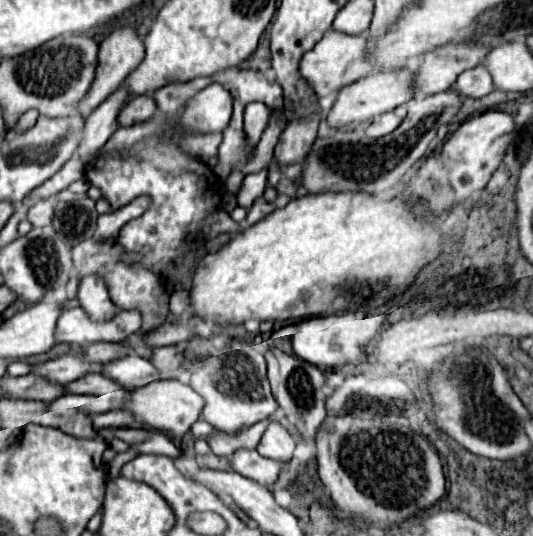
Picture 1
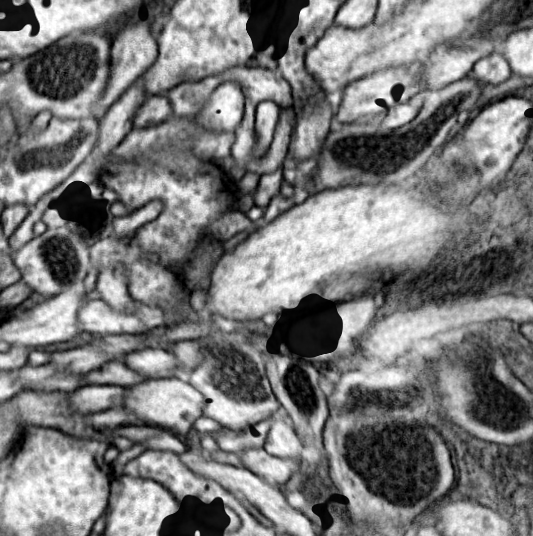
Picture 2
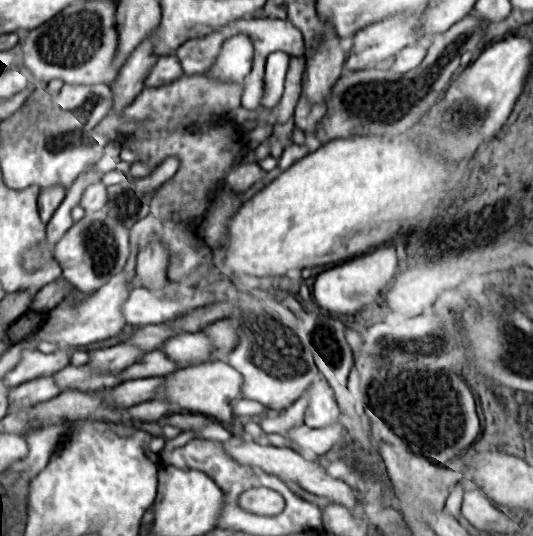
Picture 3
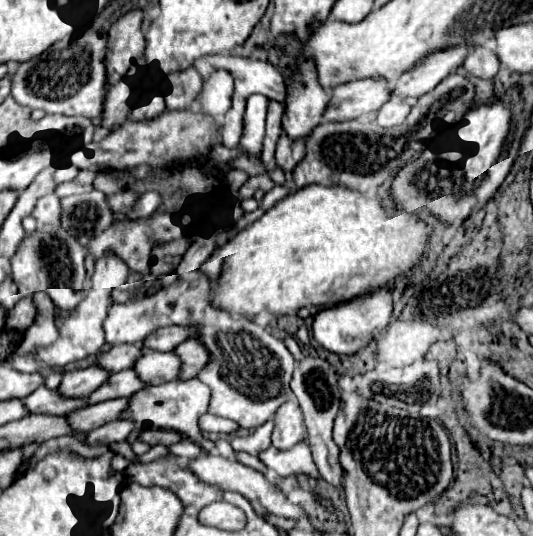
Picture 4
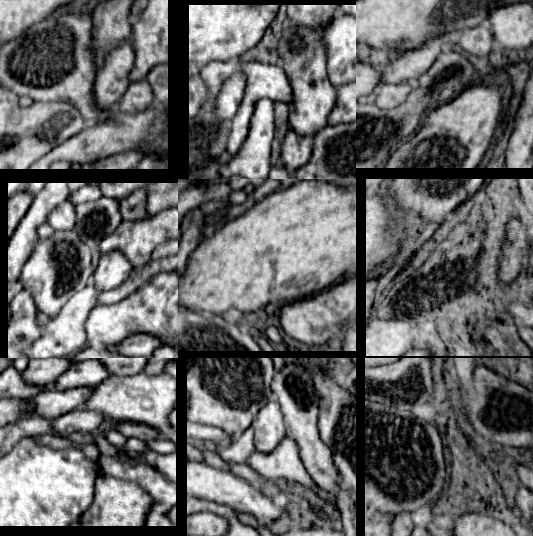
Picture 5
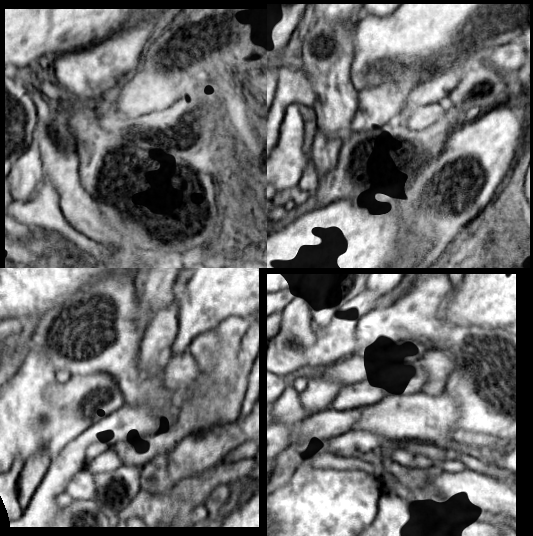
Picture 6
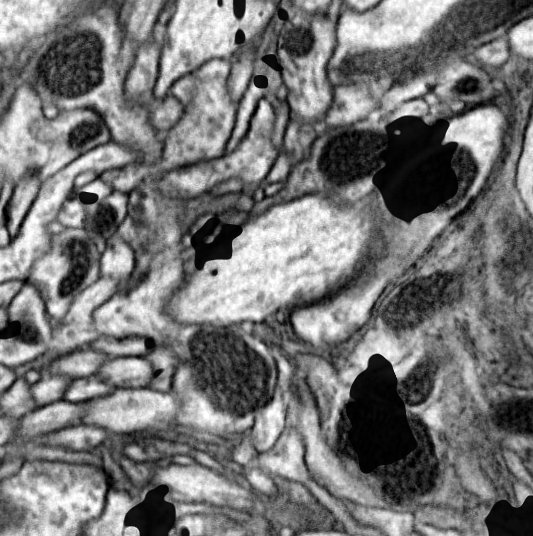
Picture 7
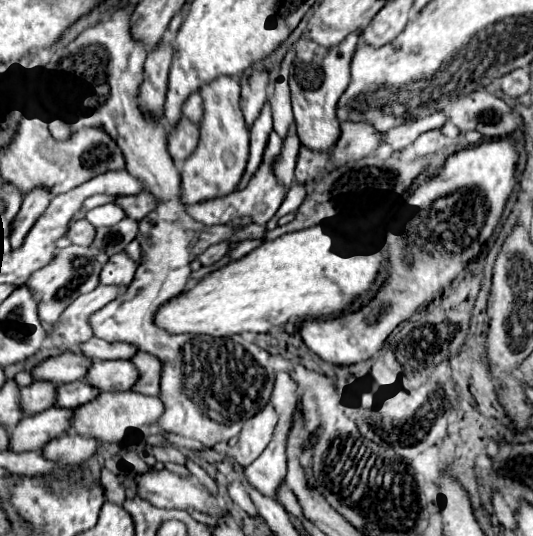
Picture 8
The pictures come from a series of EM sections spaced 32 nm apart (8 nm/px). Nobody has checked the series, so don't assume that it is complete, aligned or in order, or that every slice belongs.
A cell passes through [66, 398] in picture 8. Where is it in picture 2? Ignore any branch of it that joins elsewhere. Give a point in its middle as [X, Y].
[116, 372]

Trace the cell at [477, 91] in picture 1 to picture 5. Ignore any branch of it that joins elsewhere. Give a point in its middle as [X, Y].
[480, 42]

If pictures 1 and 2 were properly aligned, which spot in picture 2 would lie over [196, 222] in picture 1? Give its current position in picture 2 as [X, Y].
[213, 224]

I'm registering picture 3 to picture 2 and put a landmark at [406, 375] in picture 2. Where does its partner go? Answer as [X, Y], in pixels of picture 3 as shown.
[431, 326]

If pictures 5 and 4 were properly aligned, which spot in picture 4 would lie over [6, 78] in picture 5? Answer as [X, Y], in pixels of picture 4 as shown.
[23, 92]

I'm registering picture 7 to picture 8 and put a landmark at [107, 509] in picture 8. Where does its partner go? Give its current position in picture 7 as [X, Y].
[112, 498]

